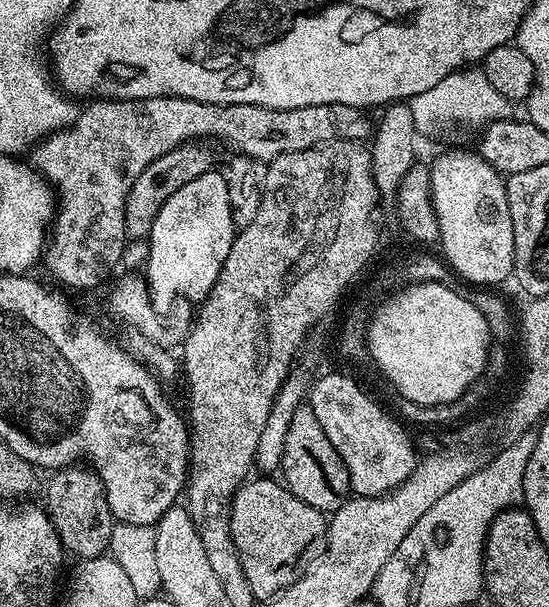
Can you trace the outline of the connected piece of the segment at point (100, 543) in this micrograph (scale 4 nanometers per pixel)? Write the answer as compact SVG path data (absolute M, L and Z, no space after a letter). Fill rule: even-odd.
M74 463L50 472L48 477L44 504L53 526L57 528L62 550L78 562L106 556L110 552L109 540L115 522L105 488L97 474L84 464Z

